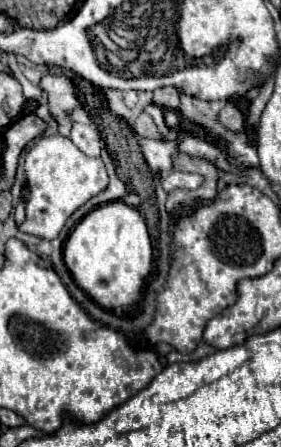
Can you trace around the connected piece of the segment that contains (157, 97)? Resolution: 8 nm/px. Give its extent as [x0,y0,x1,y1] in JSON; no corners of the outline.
[154,86,180,108]

